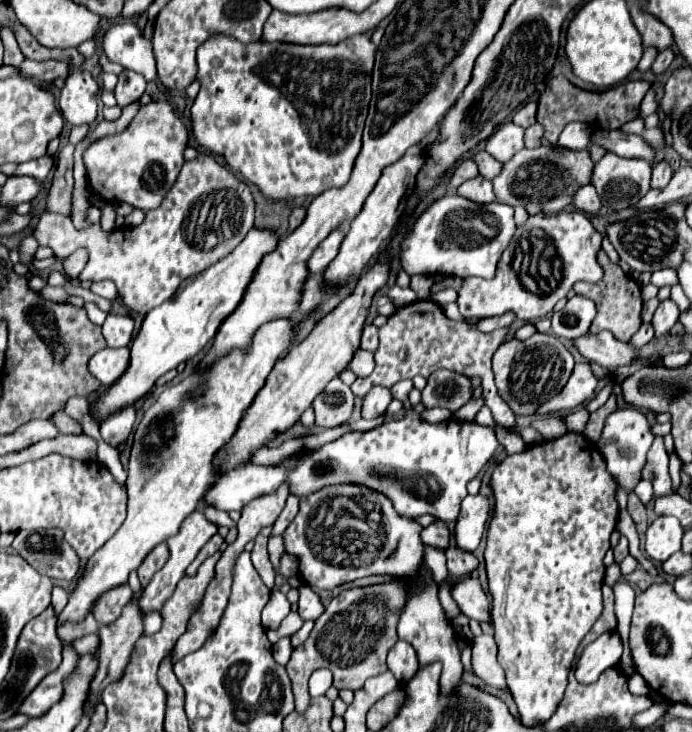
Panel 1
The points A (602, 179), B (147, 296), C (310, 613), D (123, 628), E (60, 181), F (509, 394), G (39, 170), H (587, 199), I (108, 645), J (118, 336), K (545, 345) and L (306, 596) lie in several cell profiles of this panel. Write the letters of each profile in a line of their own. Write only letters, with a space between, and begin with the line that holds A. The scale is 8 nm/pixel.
A
B
C L
D I
E
F K
G
H
J

